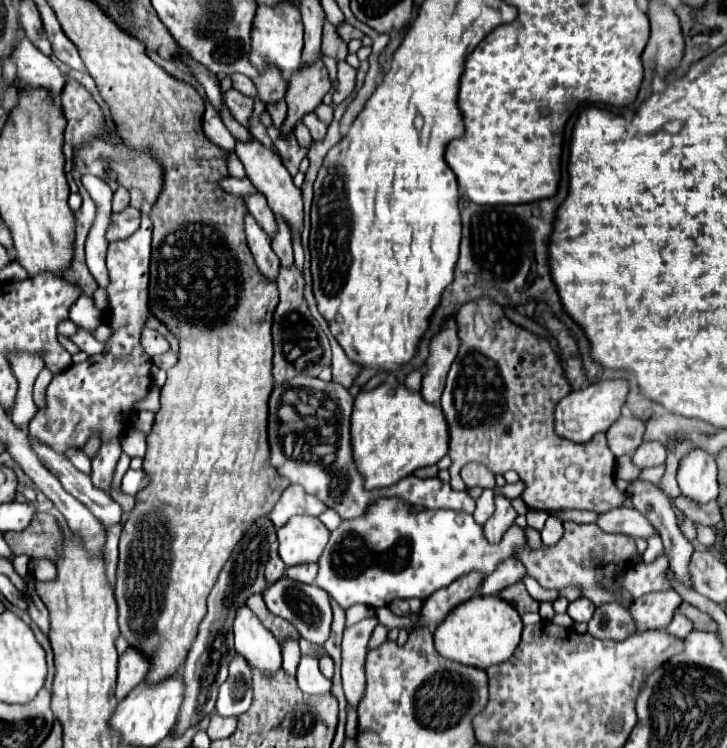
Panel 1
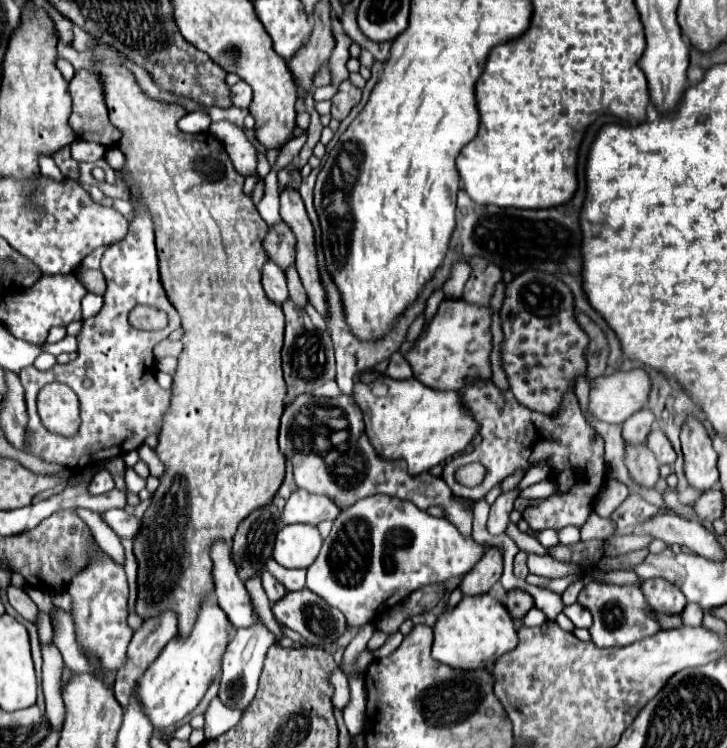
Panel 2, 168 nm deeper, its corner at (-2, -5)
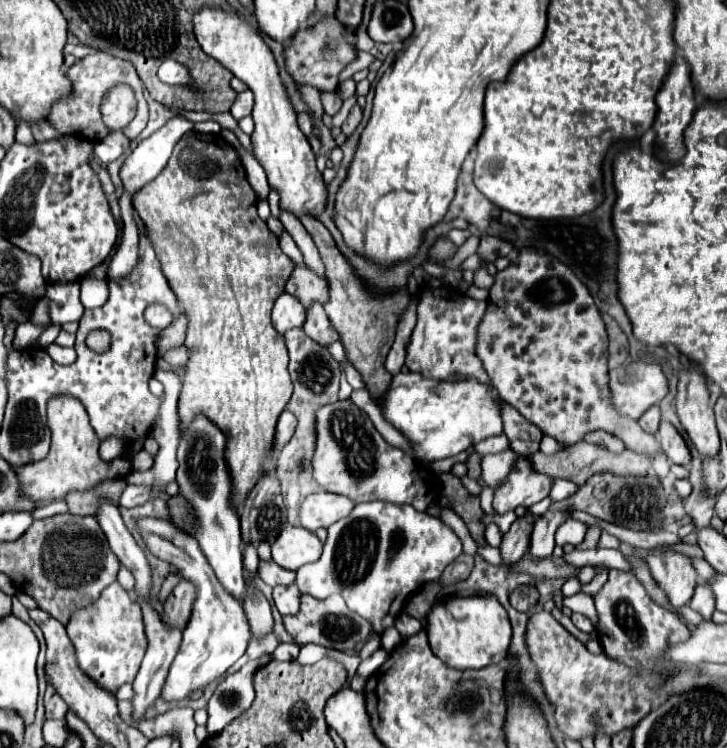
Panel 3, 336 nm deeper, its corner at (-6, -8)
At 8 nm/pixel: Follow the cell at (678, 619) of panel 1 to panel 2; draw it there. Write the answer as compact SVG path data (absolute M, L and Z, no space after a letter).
M688 603L686 607L684 607L684 611L682 611L682 625L686 625L686 627L696 627L696 625L700 625L702 623L702 615L704 615L704 611L698 607L698 605L694 605L694 603Z

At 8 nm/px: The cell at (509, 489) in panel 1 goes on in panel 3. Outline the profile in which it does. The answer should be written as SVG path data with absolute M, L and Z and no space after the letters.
M558 478L558 480L554 482L554 486L552 486L550 496L552 496L554 500L566 500L566 498L570 498L572 494L576 494L576 490L578 490L578 486L576 486L574 482Z

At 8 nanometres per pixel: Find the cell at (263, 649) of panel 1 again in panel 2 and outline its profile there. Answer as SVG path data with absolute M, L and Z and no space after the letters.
M218 541L212 547L212 561L214 561L214 595L220 609L226 613L228 621L234 627L250 627L256 623L254 607L250 603L250 595L244 583L236 575L236 567L232 563L230 545Z

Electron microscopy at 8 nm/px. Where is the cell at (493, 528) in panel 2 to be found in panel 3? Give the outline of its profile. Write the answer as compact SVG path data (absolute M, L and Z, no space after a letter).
M518 456L508 478L494 488L494 510L504 514L516 506L532 506L550 494L554 478L534 470L526 456Z

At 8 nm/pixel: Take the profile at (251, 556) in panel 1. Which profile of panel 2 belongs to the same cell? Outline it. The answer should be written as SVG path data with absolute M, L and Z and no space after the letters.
M270 503L248 515L234 535L232 561L238 567L238 577L248 581L264 571L266 561L272 559L276 533L282 529L280 509Z

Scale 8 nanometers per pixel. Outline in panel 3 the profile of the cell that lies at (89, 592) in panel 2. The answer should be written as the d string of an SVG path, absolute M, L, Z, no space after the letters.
M118 582L108 586L94 604L76 610L66 630L76 648L76 664L88 678L96 678L112 694L122 684L134 682L146 652L146 634L140 606L132 602L130 594Z

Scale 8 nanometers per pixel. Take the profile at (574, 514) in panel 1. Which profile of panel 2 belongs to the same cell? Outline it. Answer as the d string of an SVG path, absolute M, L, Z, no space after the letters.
M608 479L604 483L602 493L598 495L596 503L594 503L594 511L599 516L609 518L612 511L621 505L629 494L628 487L624 483L618 483L616 479Z

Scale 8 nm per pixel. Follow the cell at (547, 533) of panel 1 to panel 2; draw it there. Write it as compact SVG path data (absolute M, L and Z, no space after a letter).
M564 527L558 531L558 539L562 545L574 545L580 541L580 529L576 527Z

